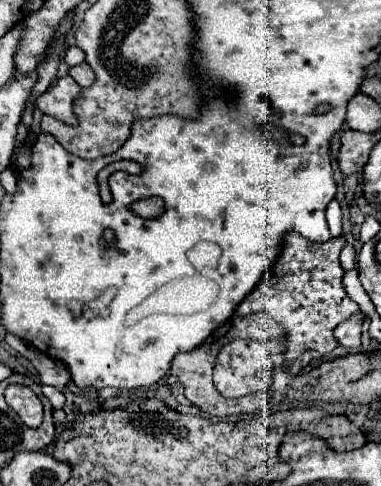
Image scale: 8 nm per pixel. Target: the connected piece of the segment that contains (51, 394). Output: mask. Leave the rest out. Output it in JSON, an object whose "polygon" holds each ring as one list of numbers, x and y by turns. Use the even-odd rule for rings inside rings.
{"polygon":[[43,386,43,394,49,398,49,402,53,404,55,410,63,408,63,404,65,404,65,394,63,394,63,392,59,392,59,390,53,388,53,386]]}

